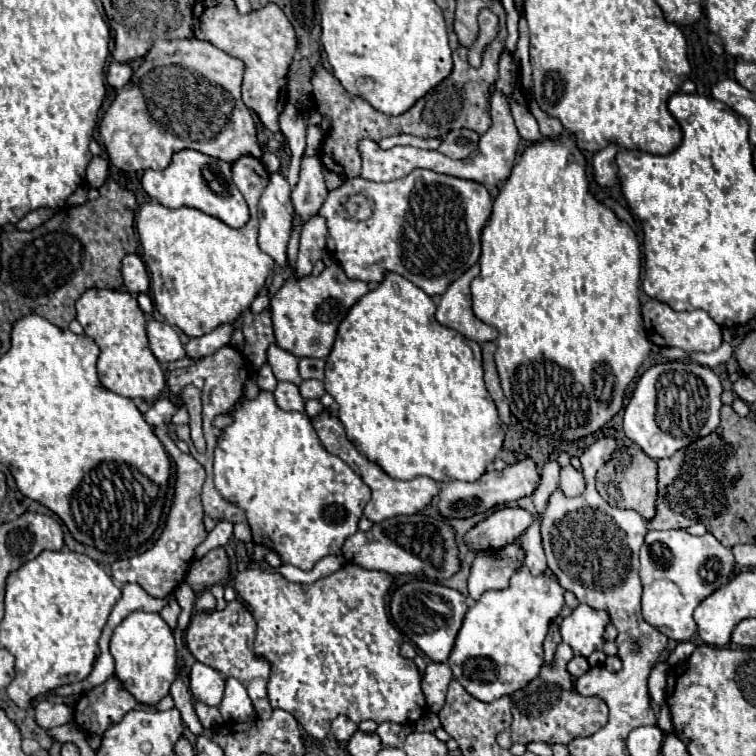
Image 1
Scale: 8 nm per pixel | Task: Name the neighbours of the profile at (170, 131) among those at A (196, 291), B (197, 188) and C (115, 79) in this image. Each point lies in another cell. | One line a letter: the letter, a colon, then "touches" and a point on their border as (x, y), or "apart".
A: touches (247, 155)
B: touches (193, 150)
C: touches (126, 84)

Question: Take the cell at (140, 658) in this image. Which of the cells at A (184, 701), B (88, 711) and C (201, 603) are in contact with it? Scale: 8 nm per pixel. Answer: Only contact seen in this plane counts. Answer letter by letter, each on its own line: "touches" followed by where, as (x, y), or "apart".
A: touches (172, 682)
B: touches (127, 689)
C: apart

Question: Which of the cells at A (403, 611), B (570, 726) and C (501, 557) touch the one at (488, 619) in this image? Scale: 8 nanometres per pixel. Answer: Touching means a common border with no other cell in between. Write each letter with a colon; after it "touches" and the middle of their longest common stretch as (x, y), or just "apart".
A: touches (457, 633)
B: touches (529, 681)
C: touches (500, 589)

